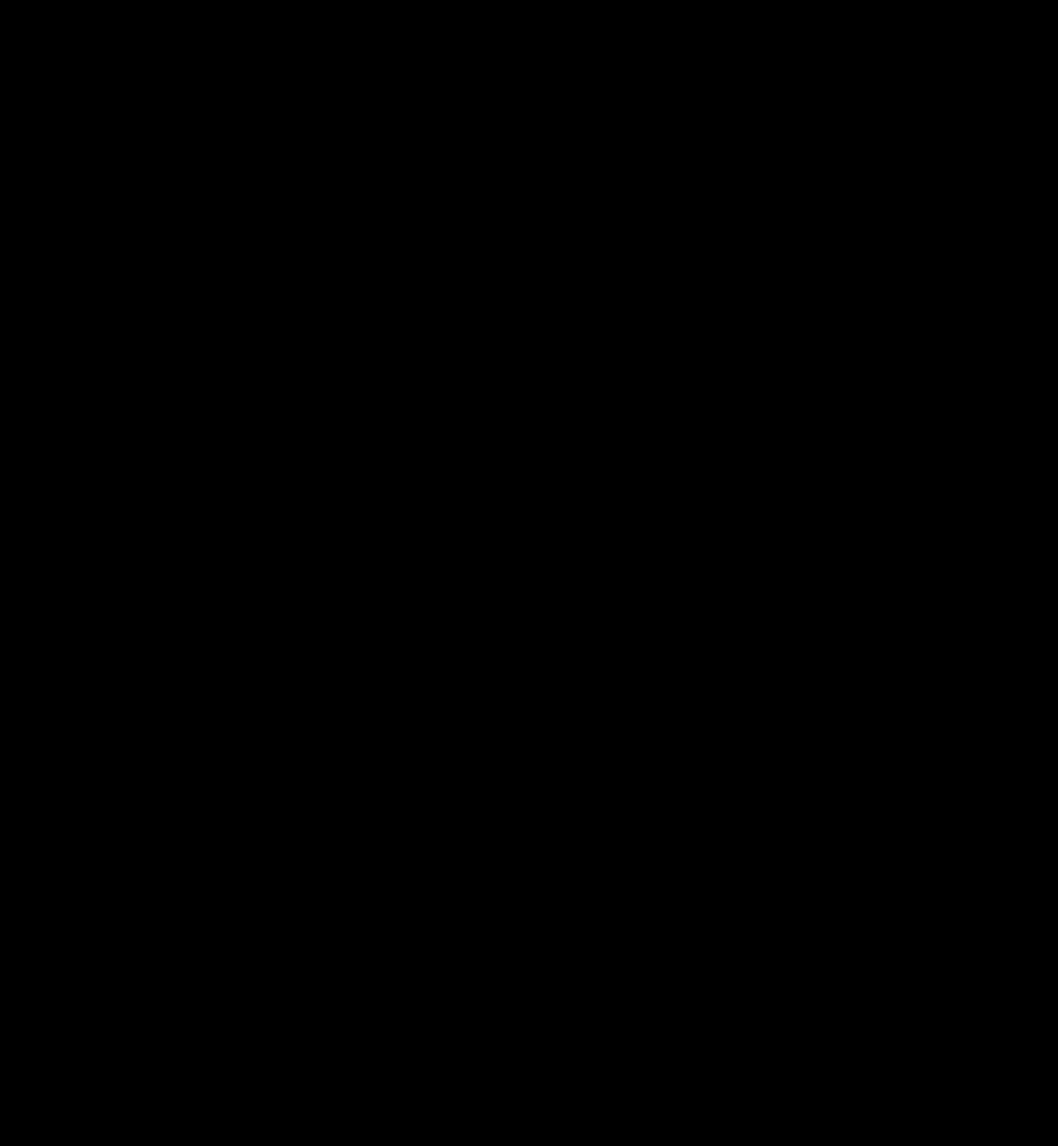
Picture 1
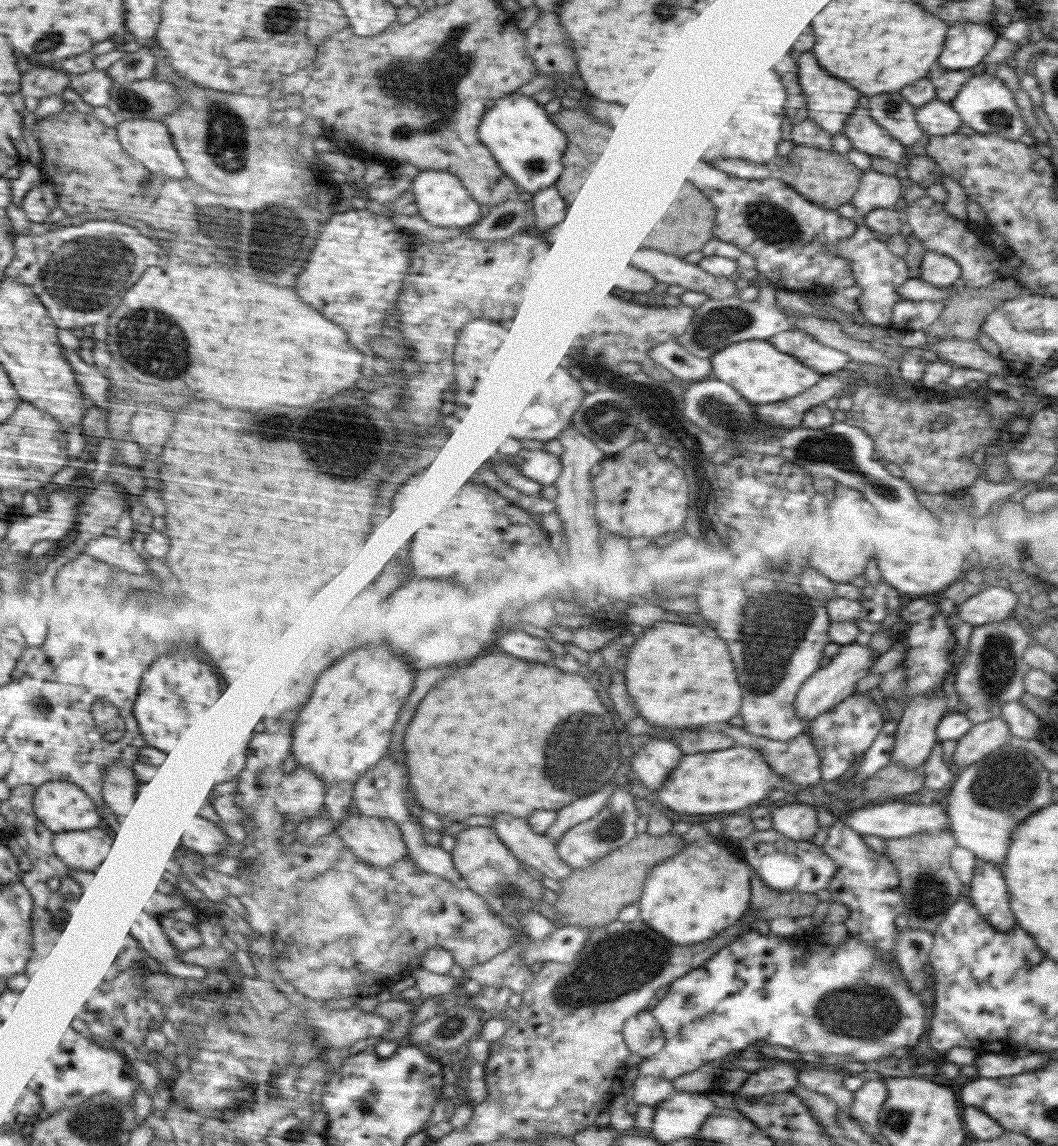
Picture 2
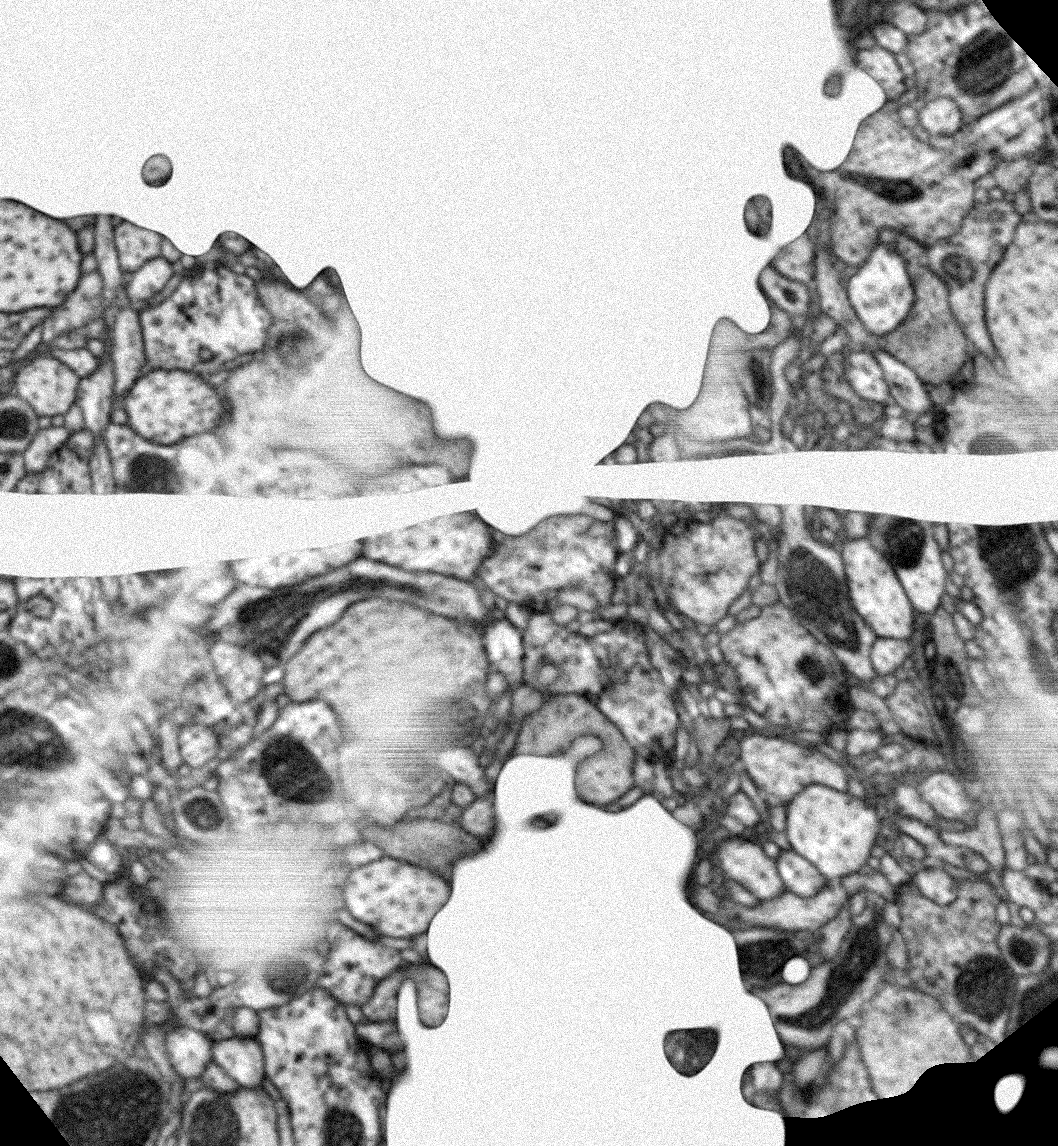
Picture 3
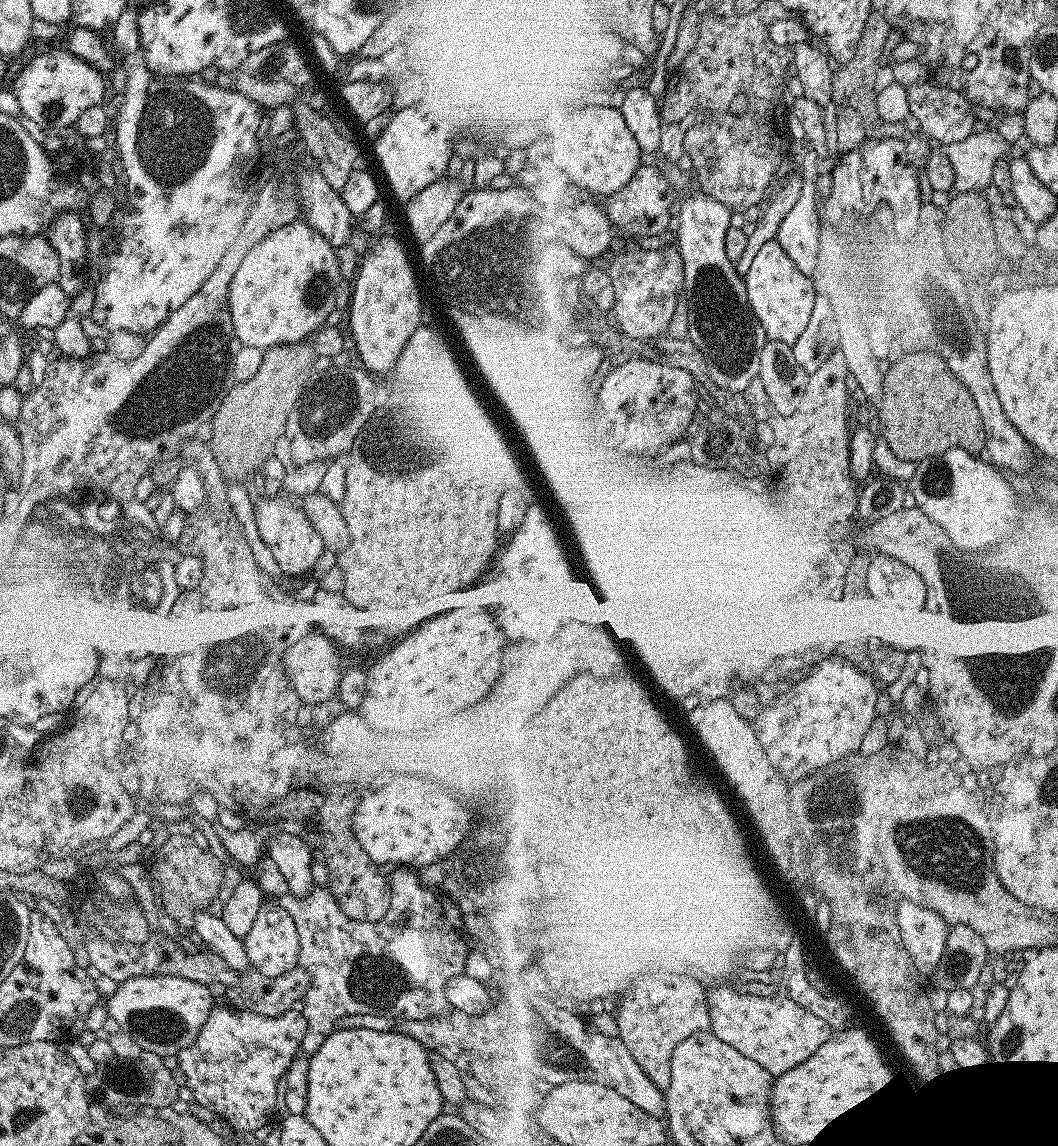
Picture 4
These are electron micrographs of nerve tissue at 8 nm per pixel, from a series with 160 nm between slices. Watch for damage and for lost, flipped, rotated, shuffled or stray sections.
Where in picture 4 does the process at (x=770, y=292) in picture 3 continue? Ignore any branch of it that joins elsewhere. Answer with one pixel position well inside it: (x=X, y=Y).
(x=880, y=497)

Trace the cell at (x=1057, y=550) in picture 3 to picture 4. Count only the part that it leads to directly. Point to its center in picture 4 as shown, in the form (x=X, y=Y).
(x=972, y=161)

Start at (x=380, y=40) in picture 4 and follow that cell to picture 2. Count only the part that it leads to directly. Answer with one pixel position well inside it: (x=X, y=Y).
(x=984, y=737)

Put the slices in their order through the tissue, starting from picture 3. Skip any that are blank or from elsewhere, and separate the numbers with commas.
3, 2, 4

